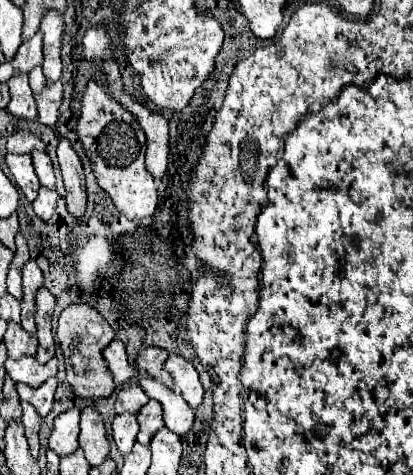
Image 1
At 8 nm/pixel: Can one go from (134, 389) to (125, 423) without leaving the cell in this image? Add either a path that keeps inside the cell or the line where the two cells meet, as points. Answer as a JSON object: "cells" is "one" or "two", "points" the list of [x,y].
{"cells":"two","points":[[117,415],[126,412],[136,415]]}

